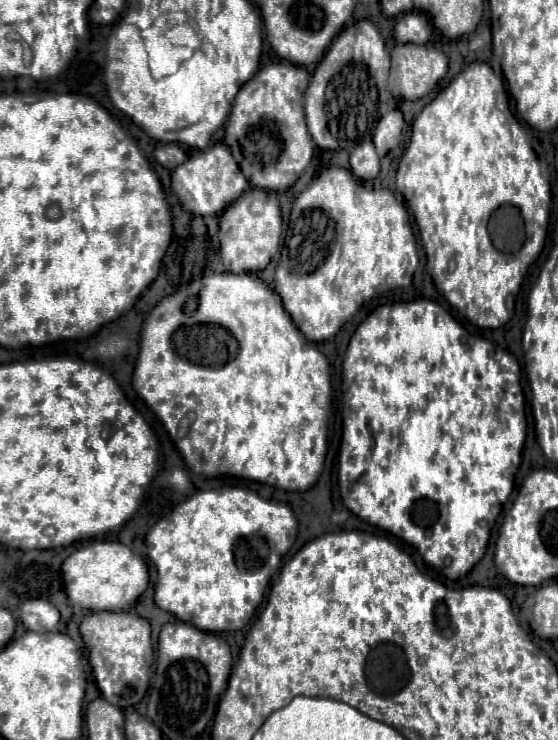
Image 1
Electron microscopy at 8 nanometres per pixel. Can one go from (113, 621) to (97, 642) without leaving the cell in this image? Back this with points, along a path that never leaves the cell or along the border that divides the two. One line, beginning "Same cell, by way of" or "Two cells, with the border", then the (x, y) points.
Same cell, by way of (107, 629), (102, 642)

